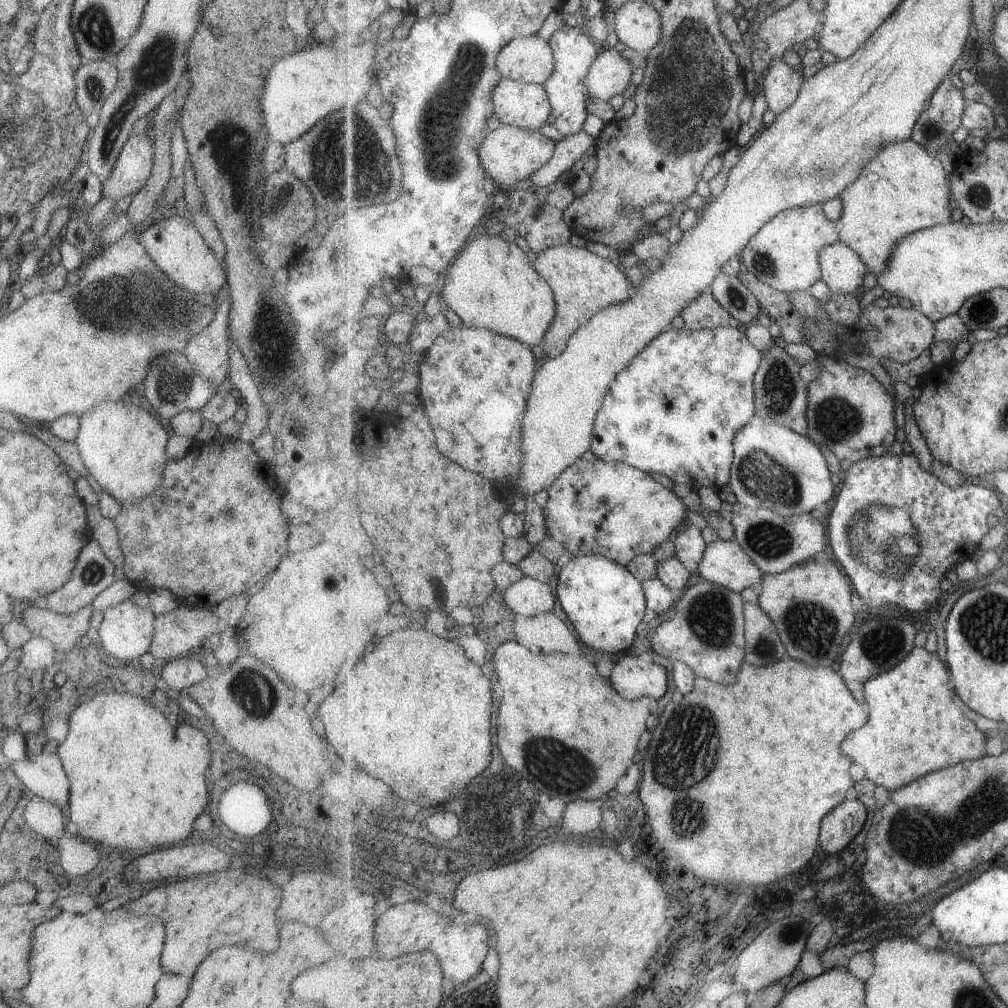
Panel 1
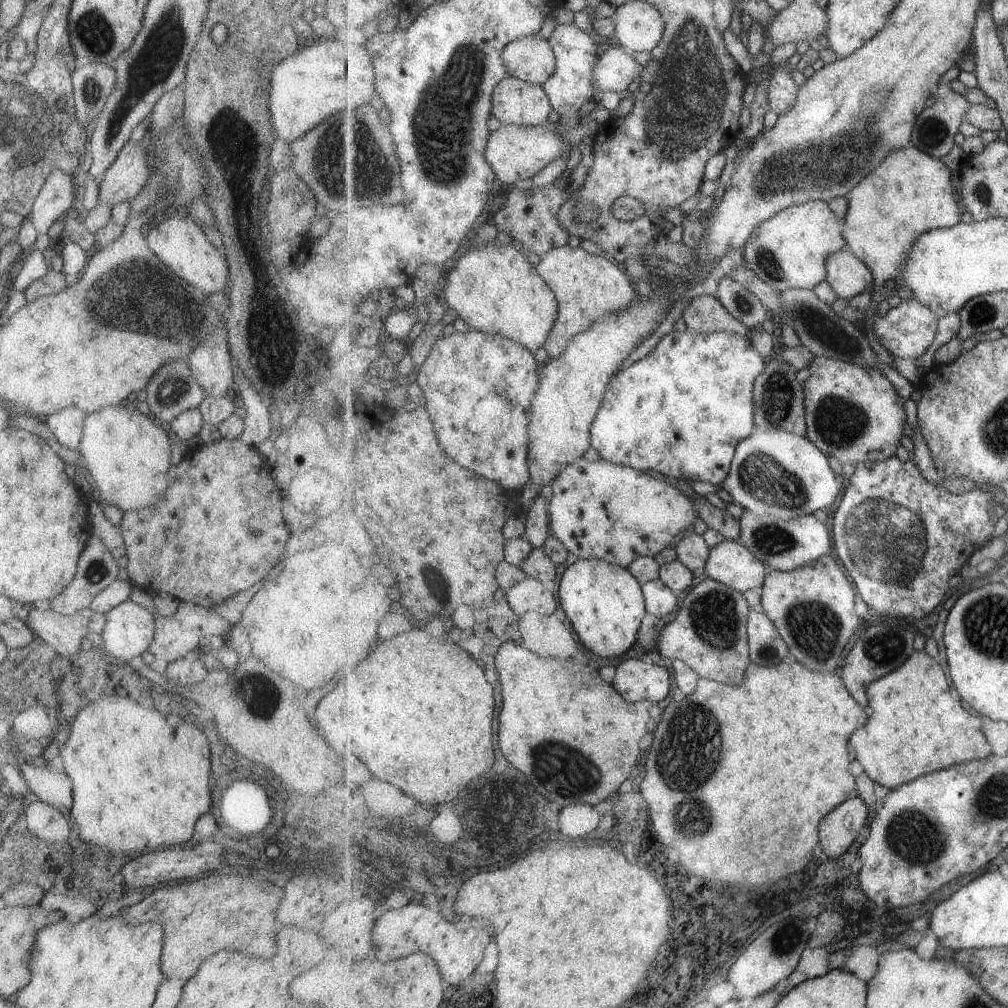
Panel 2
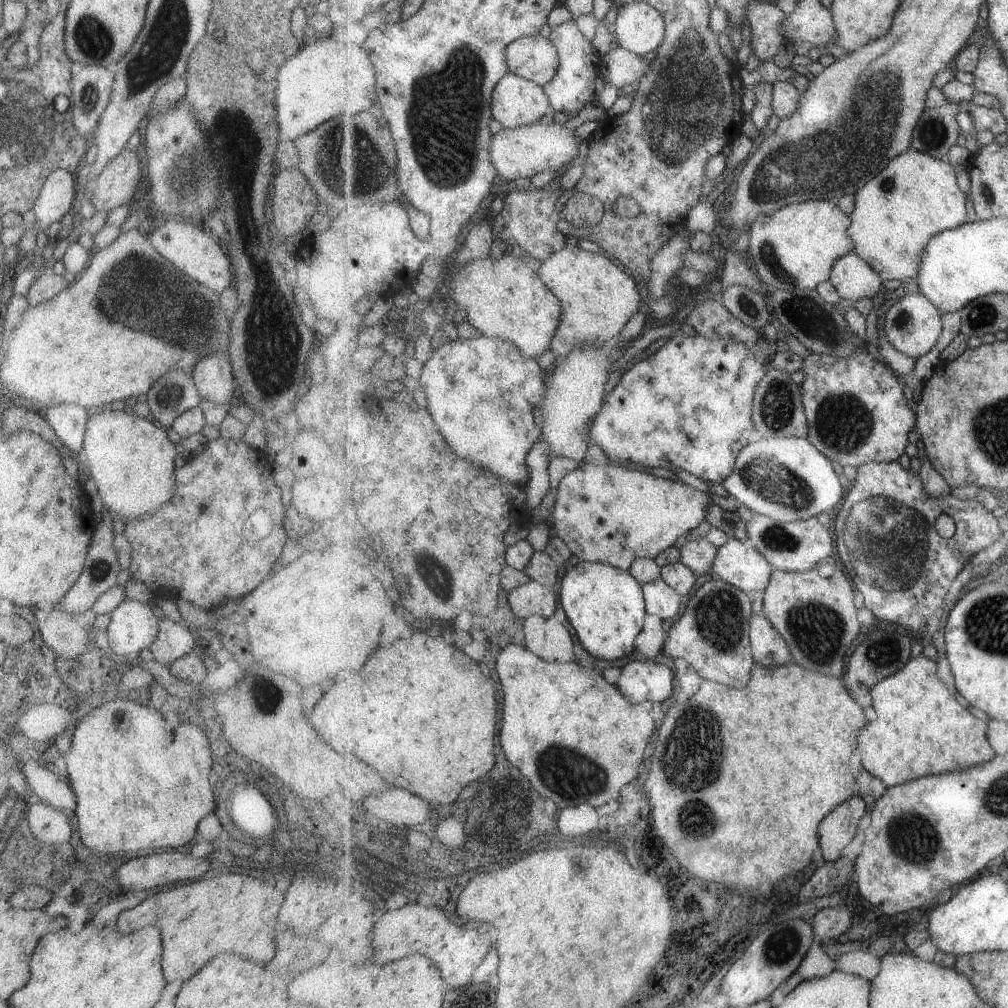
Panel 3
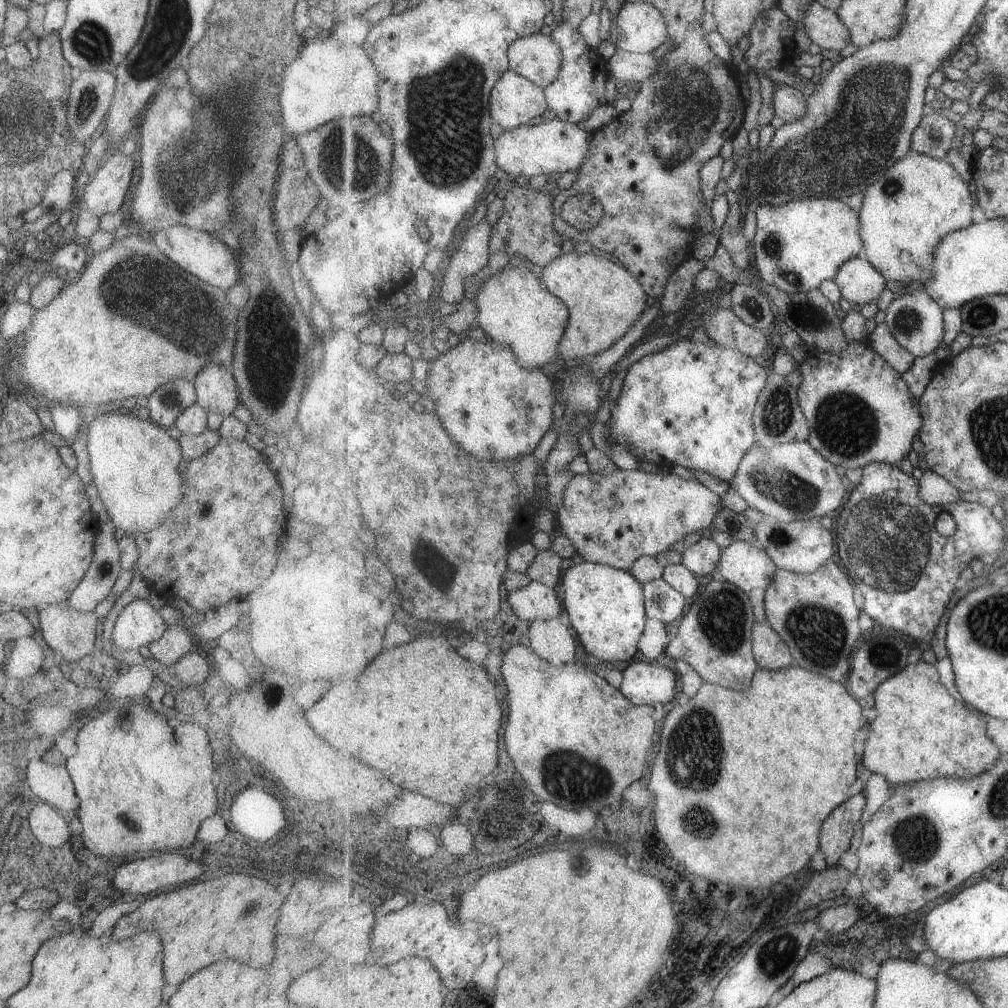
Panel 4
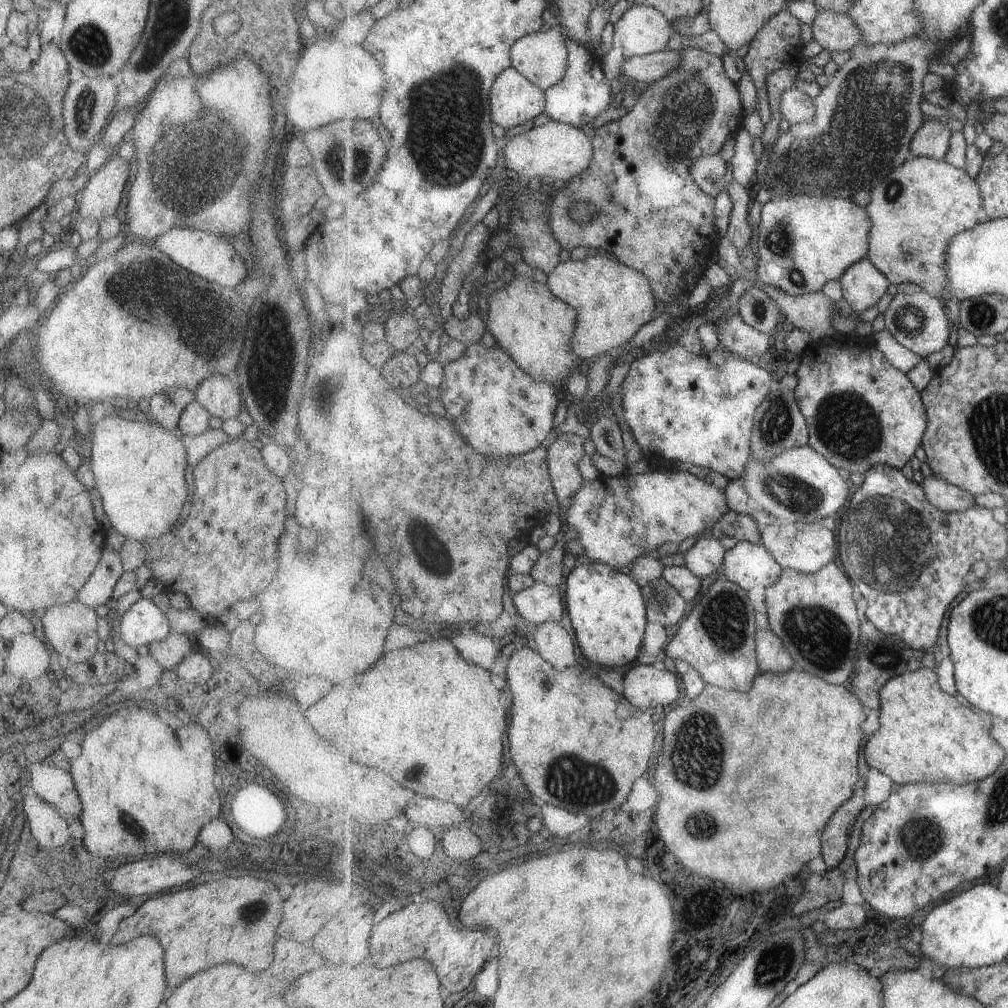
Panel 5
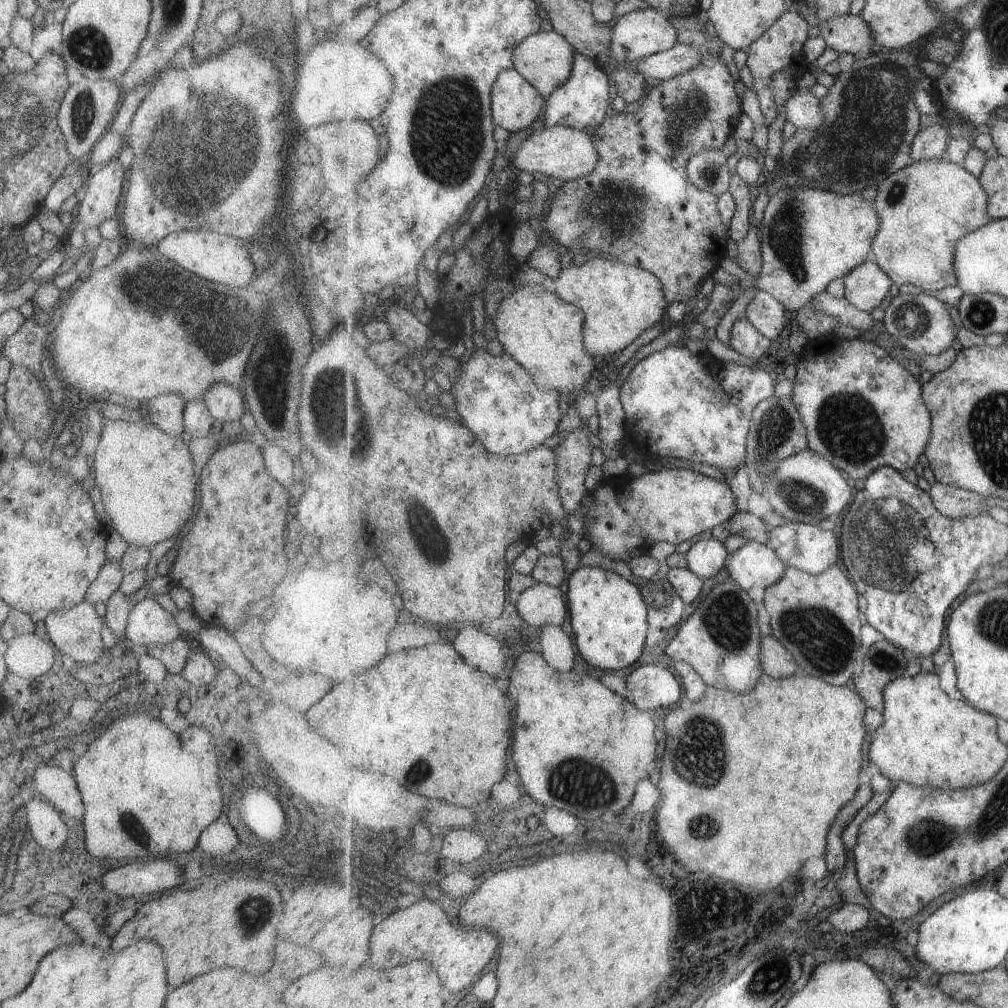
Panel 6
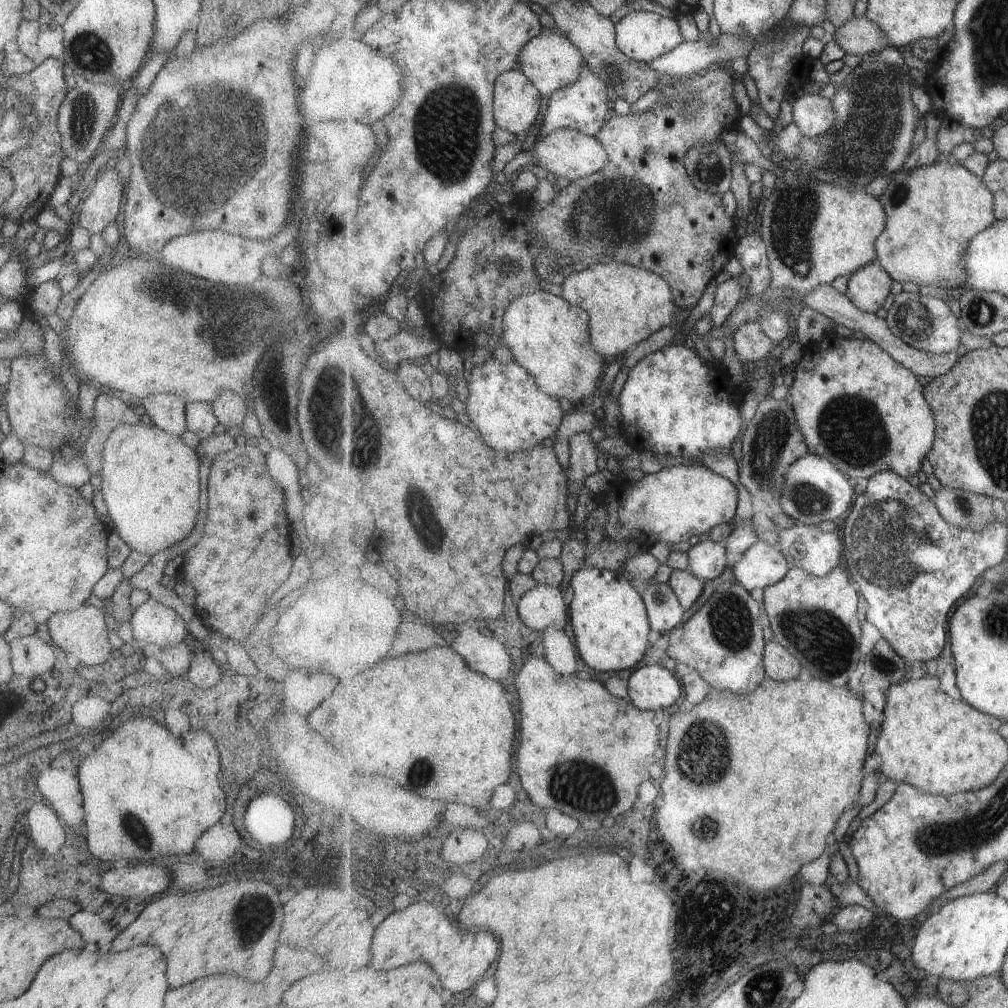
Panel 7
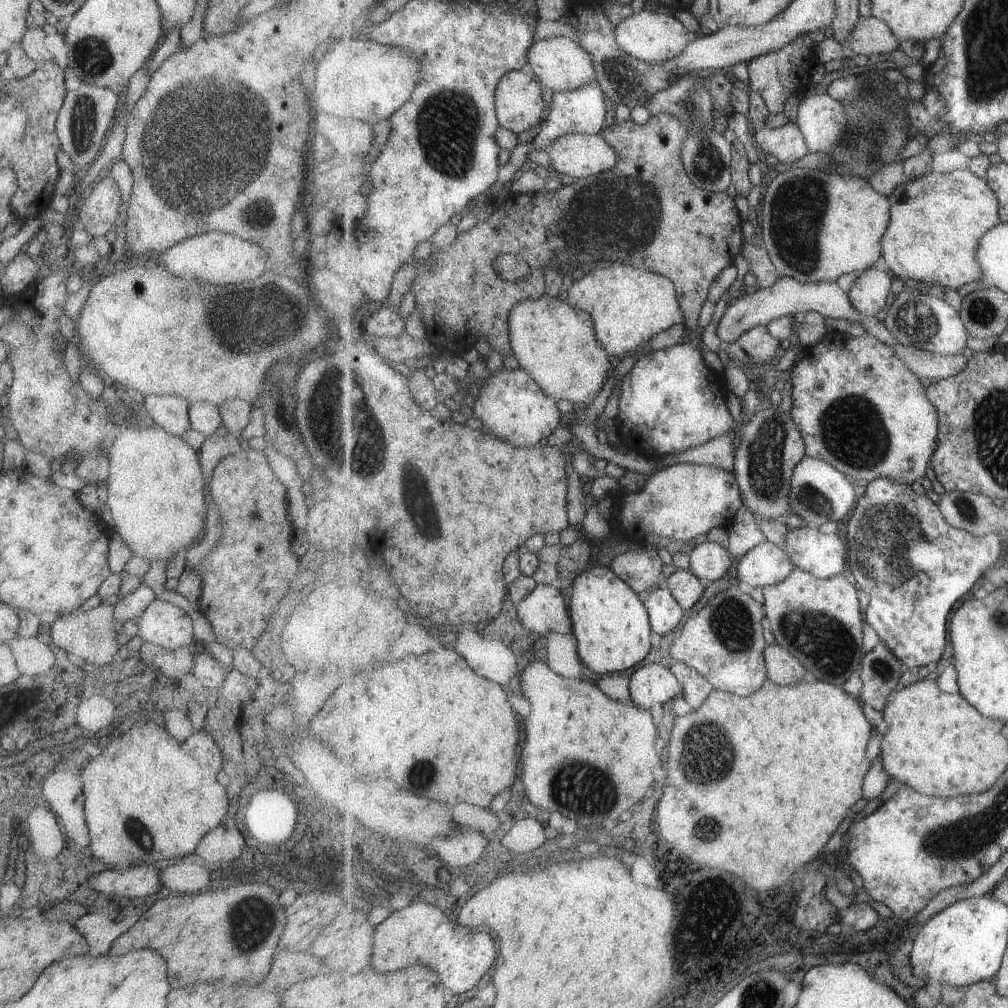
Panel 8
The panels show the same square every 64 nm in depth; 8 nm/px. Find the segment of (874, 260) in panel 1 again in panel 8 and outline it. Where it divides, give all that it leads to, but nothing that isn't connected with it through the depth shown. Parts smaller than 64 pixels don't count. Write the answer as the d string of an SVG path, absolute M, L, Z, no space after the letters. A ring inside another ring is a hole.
M968 169L950 174L929 172L915 179L905 178L887 198L890 200L891 221L882 239L882 258L893 278L901 281L914 279L927 285L935 284L954 290L982 278L982 267L978 266L979 242L989 230L1001 223L998 195L985 179Z

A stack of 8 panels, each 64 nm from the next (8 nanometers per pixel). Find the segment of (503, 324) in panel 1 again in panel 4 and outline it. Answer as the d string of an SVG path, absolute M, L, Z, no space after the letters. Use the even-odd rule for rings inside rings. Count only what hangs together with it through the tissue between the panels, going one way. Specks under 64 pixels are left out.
M527 263L503 267L481 284L475 301L480 328L491 339L513 348L524 367L543 370L546 363L562 358L559 350L563 334L570 325L570 307L549 290L542 278L529 270Z

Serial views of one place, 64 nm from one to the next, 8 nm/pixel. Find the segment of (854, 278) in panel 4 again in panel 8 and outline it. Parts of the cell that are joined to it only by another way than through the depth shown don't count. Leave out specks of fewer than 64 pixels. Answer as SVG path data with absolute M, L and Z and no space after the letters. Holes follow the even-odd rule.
M868 269L865 273L861 273L848 296L861 315L876 317L887 306L887 298L893 286L892 280L890 272Z

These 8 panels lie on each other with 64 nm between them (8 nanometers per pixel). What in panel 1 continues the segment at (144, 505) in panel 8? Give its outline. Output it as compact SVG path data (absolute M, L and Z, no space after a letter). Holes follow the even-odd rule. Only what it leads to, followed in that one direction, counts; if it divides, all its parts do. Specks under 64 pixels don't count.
M128 399L97 402L91 410L79 417L79 430L74 443L89 475L105 494L109 494L119 504L139 502L143 496L149 496L159 486L162 470L168 459L165 452L167 431L161 425L159 418L150 410L145 411L136 402L130 402Z

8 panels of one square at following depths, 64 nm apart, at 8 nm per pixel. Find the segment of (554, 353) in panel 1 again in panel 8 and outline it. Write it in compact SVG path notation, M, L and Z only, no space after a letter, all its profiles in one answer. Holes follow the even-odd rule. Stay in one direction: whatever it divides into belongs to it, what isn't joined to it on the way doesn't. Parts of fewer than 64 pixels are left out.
M619 264L595 268L565 289L571 305L593 316L599 343L614 360L617 356L625 357L623 354L635 354L640 348L649 348L656 334L675 324L685 324L675 282L653 271Z

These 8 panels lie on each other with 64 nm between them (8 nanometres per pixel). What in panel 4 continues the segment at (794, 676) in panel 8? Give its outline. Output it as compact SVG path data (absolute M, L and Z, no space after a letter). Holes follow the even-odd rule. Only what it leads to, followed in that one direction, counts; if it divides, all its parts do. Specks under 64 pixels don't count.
M755 622L754 626L754 654L761 668L785 668L793 664L791 650L787 642L769 622Z

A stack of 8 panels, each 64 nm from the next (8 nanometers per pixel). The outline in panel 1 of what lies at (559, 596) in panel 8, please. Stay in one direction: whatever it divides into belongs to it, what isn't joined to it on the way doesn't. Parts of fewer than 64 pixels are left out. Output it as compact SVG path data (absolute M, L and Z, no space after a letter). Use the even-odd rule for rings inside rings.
M527 575L504 591L504 596L511 610L523 616L540 616L557 606L551 586Z

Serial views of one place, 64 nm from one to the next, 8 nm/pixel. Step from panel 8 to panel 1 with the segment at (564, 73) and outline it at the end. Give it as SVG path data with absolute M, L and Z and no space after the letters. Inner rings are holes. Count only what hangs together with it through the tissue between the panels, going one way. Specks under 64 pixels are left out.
M538 35L515 38L503 47L498 58L503 79L511 78L524 83L544 85L554 73L555 65L551 43Z

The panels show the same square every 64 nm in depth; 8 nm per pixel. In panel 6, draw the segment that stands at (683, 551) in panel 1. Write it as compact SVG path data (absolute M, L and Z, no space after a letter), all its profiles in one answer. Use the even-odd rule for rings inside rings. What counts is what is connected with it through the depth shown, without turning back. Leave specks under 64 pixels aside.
M707 534L696 540L687 551L688 567L702 579L711 578L725 566L727 553L724 541Z

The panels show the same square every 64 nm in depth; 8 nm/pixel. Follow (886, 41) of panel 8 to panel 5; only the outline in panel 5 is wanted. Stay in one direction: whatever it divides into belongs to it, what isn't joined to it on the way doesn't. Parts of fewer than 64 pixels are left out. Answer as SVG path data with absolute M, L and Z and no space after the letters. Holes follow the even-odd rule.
M816 12L812 22L813 38L828 51L847 52L863 44L861 28L848 13Z

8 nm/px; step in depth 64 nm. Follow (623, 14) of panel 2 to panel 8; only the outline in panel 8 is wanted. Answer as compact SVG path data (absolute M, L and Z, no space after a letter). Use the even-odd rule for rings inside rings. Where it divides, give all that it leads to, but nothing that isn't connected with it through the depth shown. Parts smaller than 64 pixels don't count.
M643 8L624 18L615 28L615 36L621 48L631 56L649 63L663 64L667 60L679 58L683 50L687 50L691 42L687 29L672 15L659 14Z

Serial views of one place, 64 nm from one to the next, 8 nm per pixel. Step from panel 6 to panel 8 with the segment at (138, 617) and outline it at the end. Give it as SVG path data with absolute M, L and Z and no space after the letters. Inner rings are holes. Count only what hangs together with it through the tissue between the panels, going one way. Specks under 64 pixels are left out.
M159 599L147 604L147 608L137 618L137 636L143 643L159 645L173 650L180 646L190 646L194 641L194 624L175 604Z

